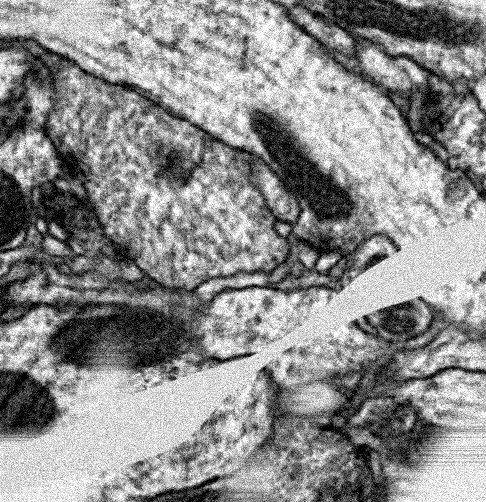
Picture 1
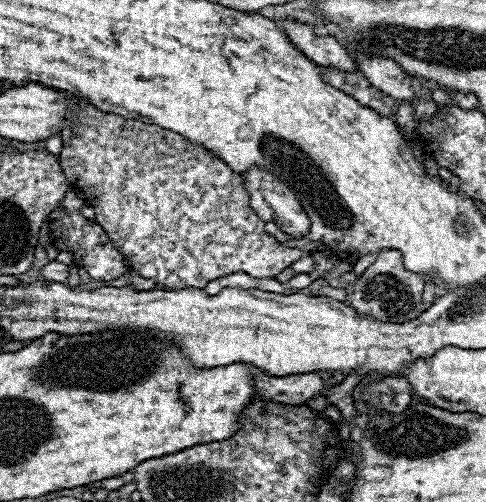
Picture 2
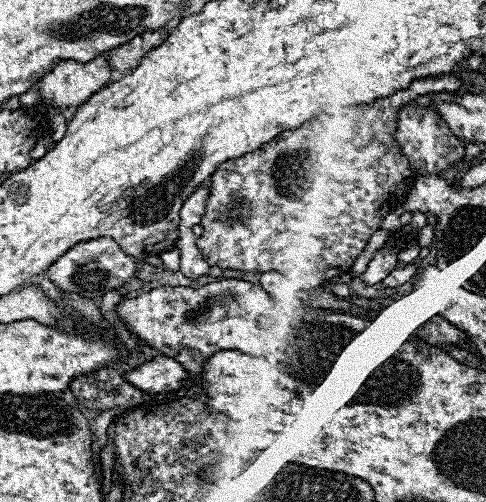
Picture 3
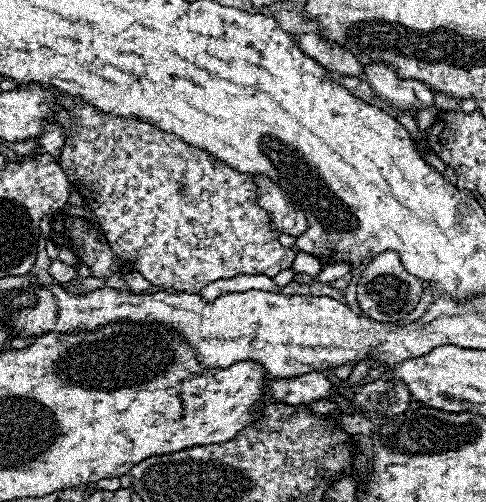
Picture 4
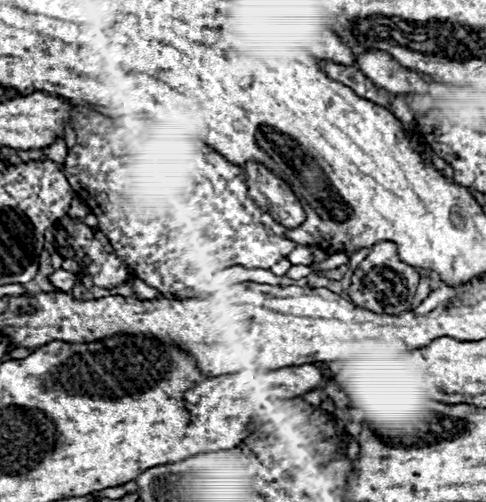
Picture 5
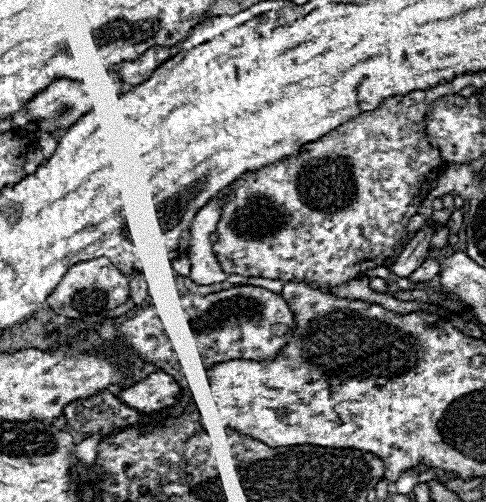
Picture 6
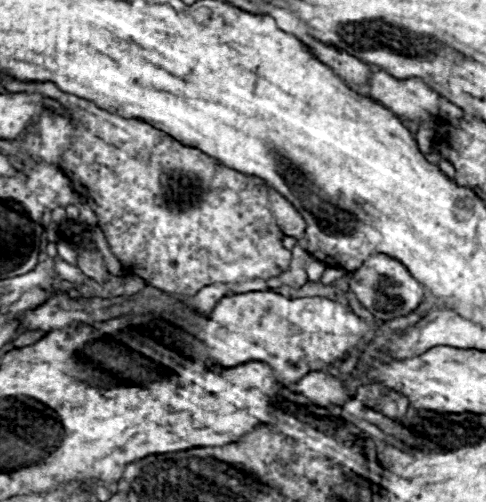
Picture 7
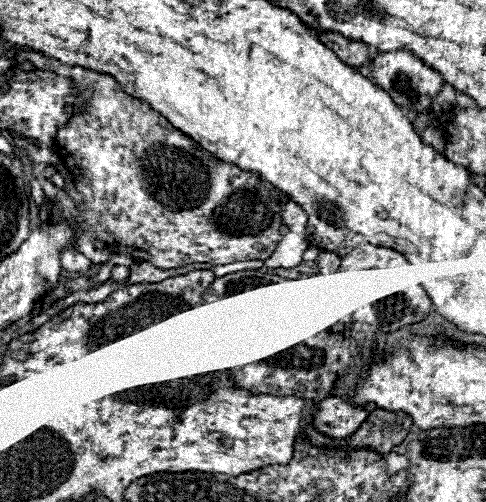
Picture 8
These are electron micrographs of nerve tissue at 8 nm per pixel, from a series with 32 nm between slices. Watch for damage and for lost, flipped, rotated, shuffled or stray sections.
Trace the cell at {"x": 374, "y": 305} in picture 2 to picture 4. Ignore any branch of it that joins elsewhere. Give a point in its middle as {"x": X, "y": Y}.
{"x": 387, "y": 293}

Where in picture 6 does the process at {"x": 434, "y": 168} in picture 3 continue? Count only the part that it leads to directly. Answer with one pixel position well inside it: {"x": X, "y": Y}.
{"x": 456, "y": 125}

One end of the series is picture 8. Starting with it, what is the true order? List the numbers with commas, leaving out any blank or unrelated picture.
8, 6, 3, 7, 1, 4, 5, 2

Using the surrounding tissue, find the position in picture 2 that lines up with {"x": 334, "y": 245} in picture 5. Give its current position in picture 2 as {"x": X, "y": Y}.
{"x": 338, "y": 253}

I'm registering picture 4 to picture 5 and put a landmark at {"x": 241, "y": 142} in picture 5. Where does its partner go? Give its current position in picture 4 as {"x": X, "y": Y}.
{"x": 245, "y": 150}

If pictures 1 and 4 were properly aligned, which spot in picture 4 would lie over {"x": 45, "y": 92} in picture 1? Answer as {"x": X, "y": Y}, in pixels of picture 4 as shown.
{"x": 60, "y": 130}

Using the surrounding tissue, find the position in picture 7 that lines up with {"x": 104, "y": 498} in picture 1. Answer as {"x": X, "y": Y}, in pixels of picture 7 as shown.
{"x": 93, "y": 471}

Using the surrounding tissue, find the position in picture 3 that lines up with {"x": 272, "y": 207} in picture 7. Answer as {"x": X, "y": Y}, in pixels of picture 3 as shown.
{"x": 211, "y": 193}

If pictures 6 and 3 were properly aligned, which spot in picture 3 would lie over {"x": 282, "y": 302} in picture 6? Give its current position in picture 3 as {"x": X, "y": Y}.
{"x": 262, "y": 295}

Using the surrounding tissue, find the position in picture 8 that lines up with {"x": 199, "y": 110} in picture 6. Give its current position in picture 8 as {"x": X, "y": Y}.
{"x": 291, "y": 99}

